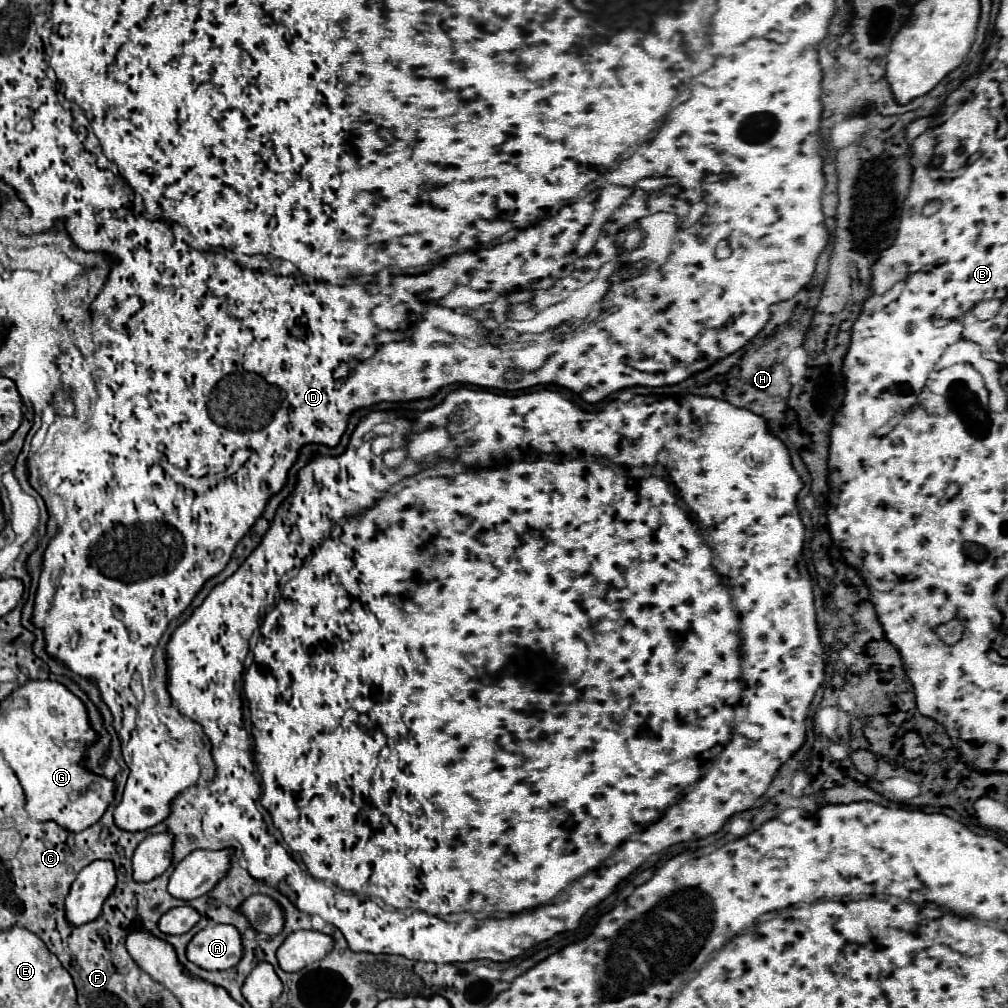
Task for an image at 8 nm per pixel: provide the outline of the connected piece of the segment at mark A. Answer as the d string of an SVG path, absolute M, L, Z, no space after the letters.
M208 925L188 943L188 959L204 969L230 969L242 959L242 935L234 925Z

